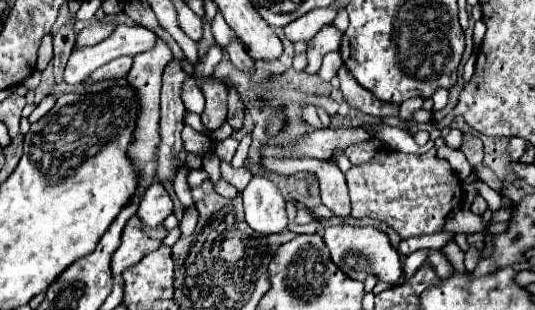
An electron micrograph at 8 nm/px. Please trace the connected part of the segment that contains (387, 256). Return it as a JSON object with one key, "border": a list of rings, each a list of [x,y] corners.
{"border":[[[333,225],[323,231],[323,241],[331,251],[333,263],[351,279],[365,281],[367,275],[377,275],[379,281],[395,283],[403,275],[399,253],[391,247],[387,235],[375,227],[353,227],[353,225]]]}

